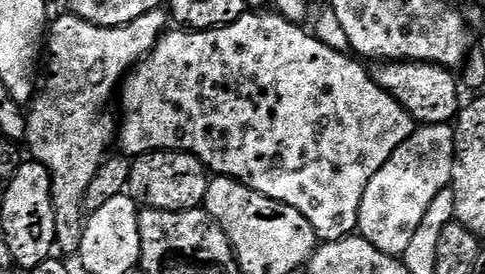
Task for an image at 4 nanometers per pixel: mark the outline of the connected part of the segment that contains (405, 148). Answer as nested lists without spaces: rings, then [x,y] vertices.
[[[452,124],[414,128],[395,155],[391,155],[391,159],[387,159],[387,163],[383,163],[383,167],[371,175],[371,183],[367,183],[367,191],[363,191],[355,218],[360,236],[387,255],[404,258],[419,223],[423,223],[423,215],[427,215],[427,207],[431,207],[439,191],[450,188],[456,154],[455,129]]]

